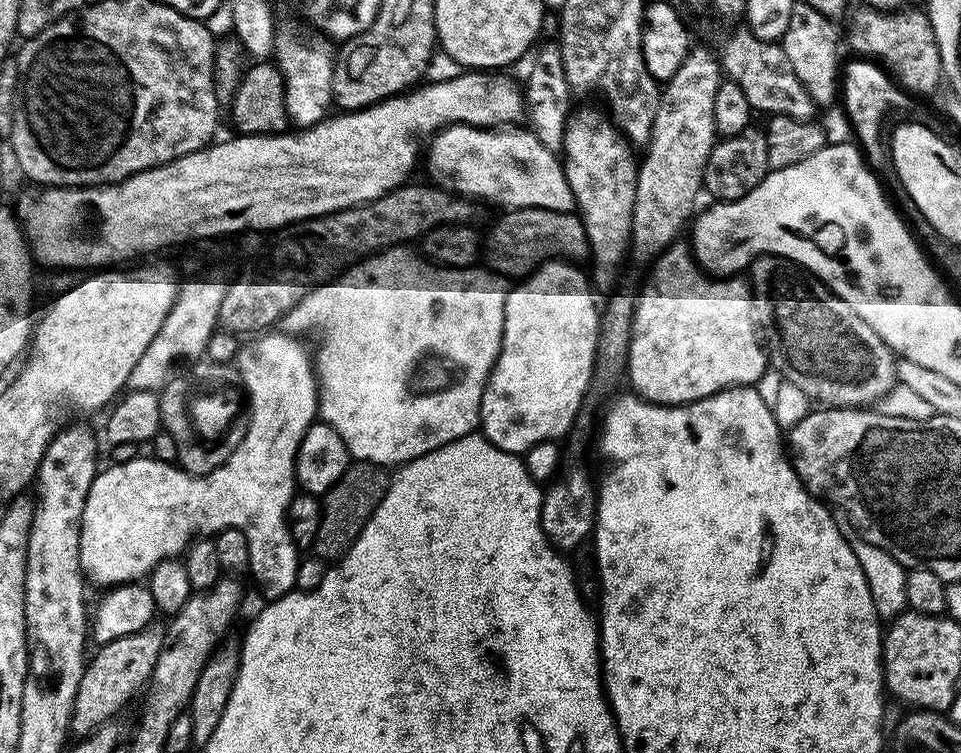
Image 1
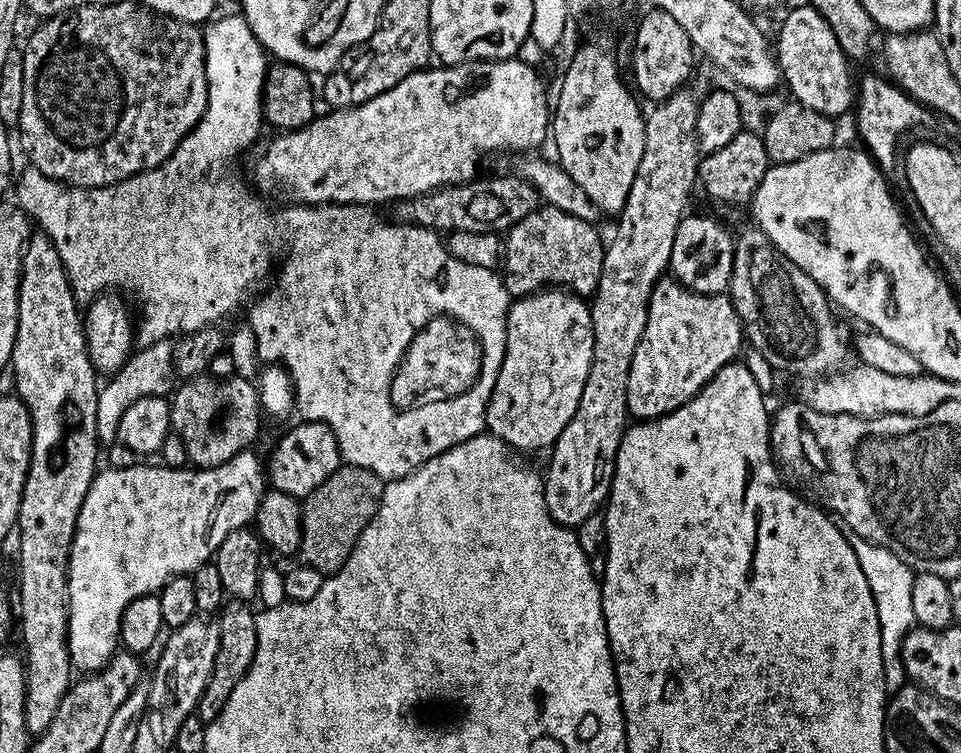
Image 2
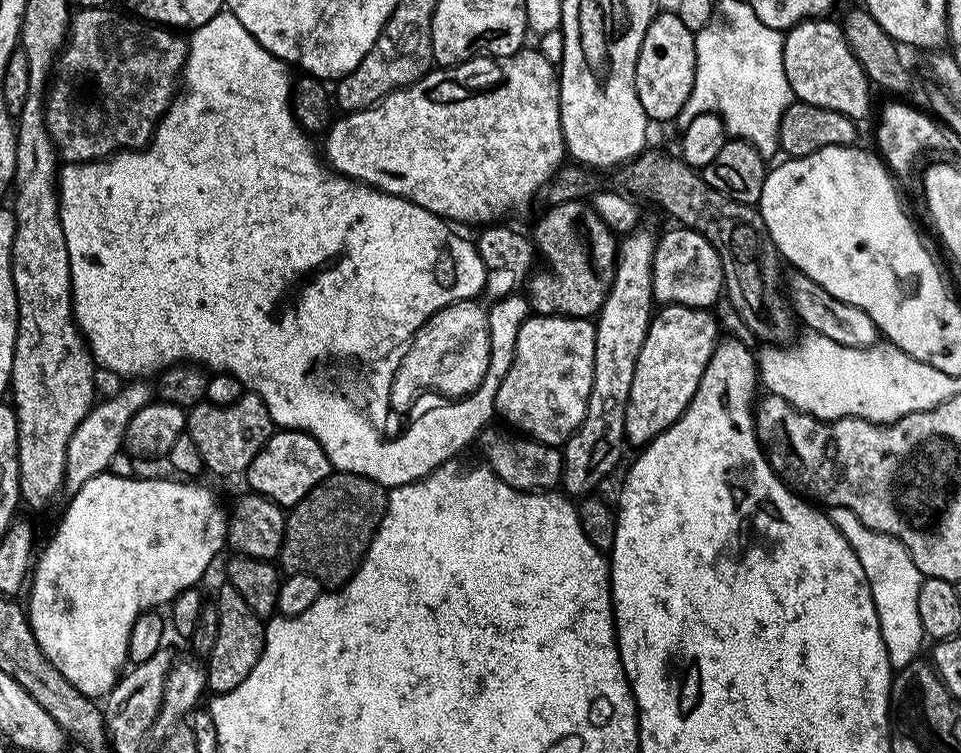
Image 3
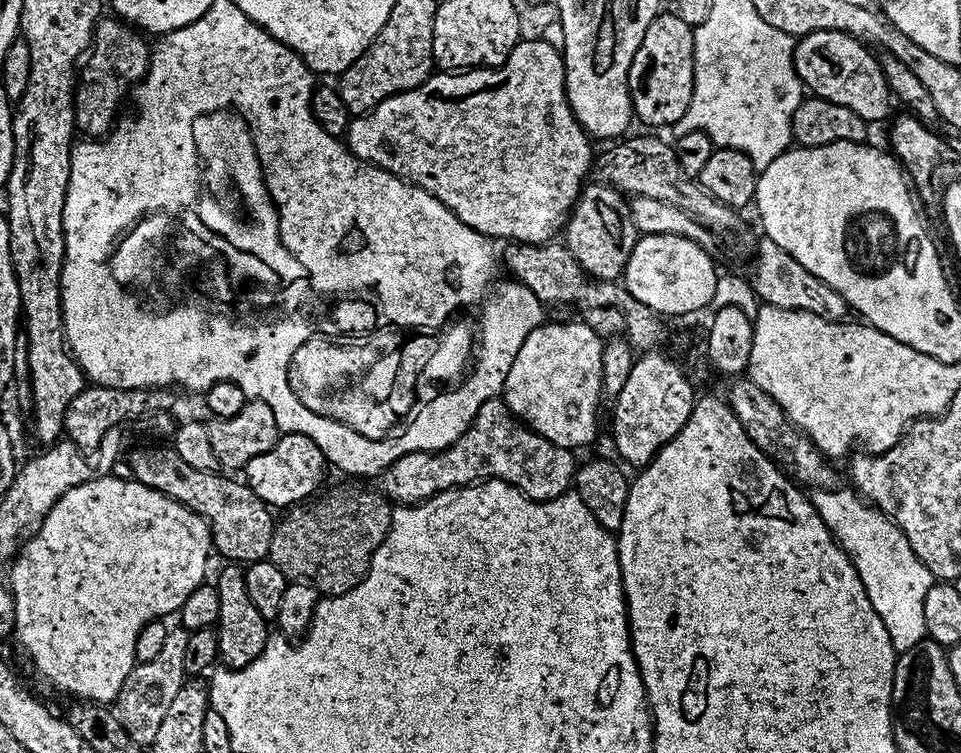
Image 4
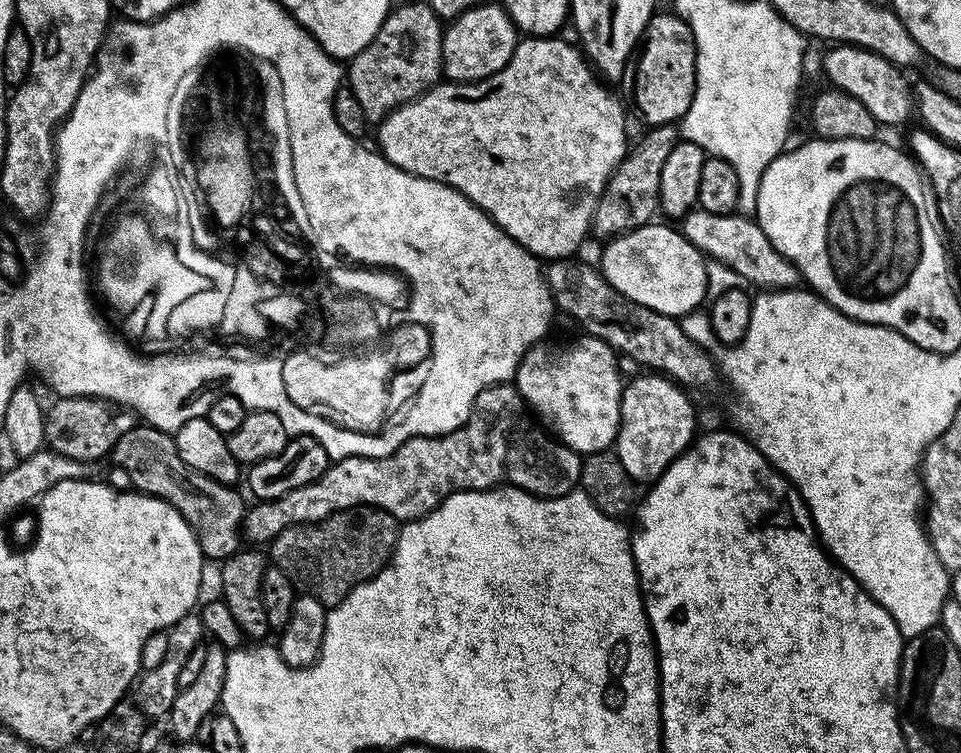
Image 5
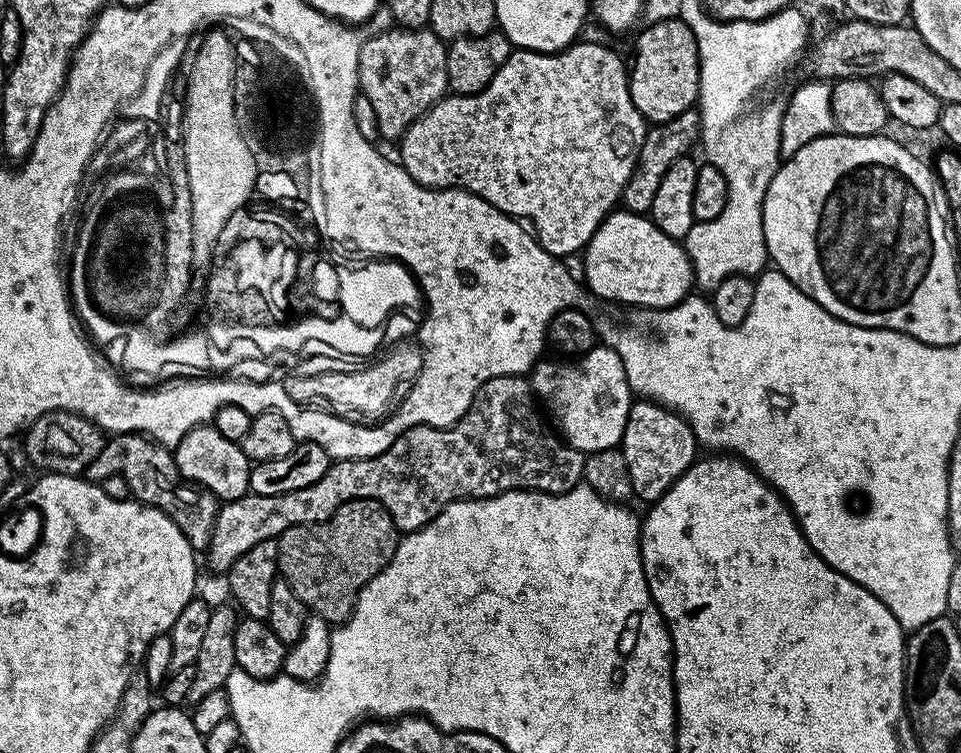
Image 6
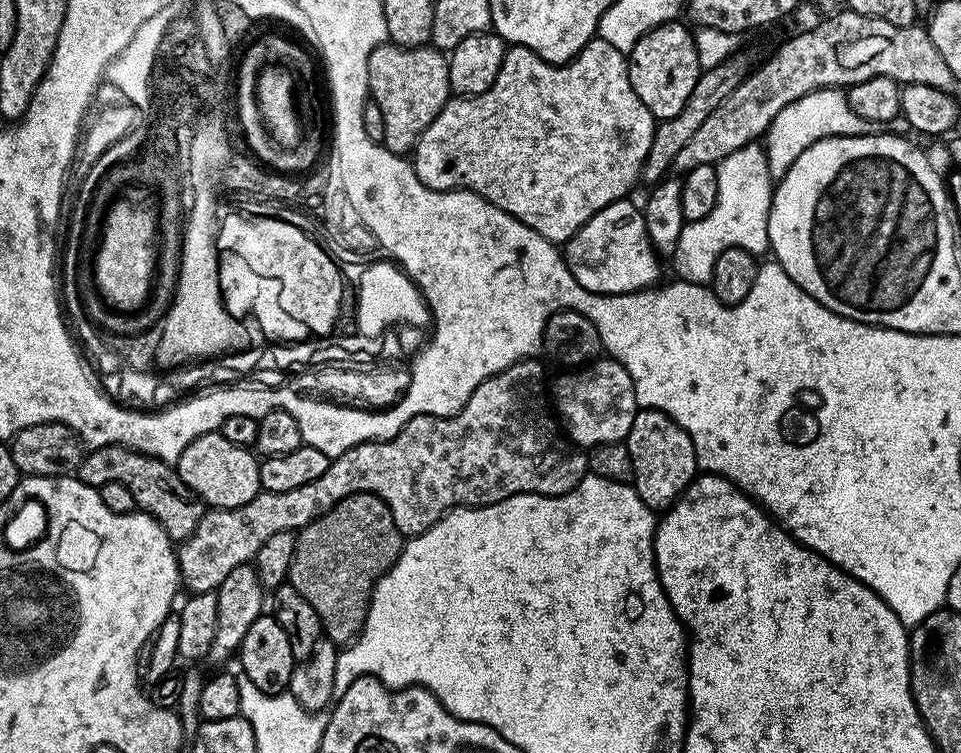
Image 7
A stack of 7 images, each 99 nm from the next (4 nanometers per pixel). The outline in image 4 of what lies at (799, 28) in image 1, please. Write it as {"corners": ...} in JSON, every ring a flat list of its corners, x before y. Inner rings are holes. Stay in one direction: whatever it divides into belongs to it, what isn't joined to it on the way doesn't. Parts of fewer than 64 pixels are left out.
{"corners":[[818,30,799,37,795,41,793,64,803,87,811,95,838,102,838,106,850,106,854,114,869,122,889,119,888,107,894,104,894,97,877,53,849,32]]}

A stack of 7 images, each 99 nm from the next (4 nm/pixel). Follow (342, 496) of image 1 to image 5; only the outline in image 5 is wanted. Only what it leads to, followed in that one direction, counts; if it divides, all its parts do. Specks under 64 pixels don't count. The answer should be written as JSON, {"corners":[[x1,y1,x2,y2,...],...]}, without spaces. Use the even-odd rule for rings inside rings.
{"corners":[[347,508,313,524,282,530,282,534,270,541,270,560,303,595,318,598,327,609,335,608,358,585,365,584,386,567,396,549,401,527,401,521,381,508]]}

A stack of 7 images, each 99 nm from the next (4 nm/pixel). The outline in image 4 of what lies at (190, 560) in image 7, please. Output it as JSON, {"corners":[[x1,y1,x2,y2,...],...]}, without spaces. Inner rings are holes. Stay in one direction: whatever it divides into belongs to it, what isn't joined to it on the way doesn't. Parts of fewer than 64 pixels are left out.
{"corners":[[484,399,478,414,472,420,472,425,462,434,462,438,458,438,458,442,454,442,449,448,443,448,441,452,407,452,405,456,394,461,385,472,380,473,378,488,396,506,420,504,440,492,451,488,466,488,469,484,478,484,485,480,501,480,513,484,531,500,553,500,563,496,573,487,578,460,572,456,575,456,573,449,563,448,542,438,542,434,521,422,505,406,503,399]]}

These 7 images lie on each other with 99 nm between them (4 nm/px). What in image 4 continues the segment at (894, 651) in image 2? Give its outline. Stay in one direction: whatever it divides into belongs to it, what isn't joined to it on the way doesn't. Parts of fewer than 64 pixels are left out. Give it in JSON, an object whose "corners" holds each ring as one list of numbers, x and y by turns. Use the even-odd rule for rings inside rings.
{"corners":[[833,487,831,490,816,490,811,493,812,505,818,510,822,522,832,531,832,537,840,543,840,549,854,562,858,570,858,578,862,578,862,586,866,586,866,594,870,598,870,606,878,610,878,618,886,626,886,634,890,634,890,642,897,654,910,650,910,646,918,646,918,642,926,639,926,613,924,603,926,594,930,594,930,586,934,582,931,570,914,554,906,534,893,520,889,520,879,508,861,498,851,487]]}

